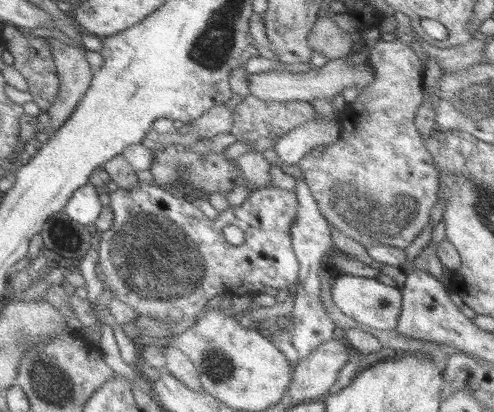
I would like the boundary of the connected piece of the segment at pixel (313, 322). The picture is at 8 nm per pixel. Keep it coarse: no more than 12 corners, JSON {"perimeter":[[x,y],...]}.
{"perimeter":[[303,180],[290,227],[289,326],[267,338],[293,367],[333,337],[319,271],[331,231]]}

